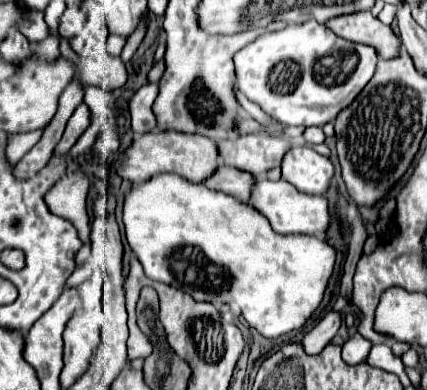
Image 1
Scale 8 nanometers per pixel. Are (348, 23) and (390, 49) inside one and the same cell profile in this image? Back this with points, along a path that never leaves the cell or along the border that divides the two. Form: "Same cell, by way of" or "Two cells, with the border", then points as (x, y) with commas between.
Same cell, by way of (369, 38)

